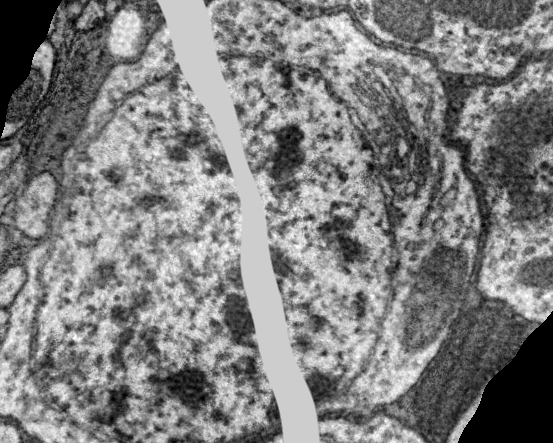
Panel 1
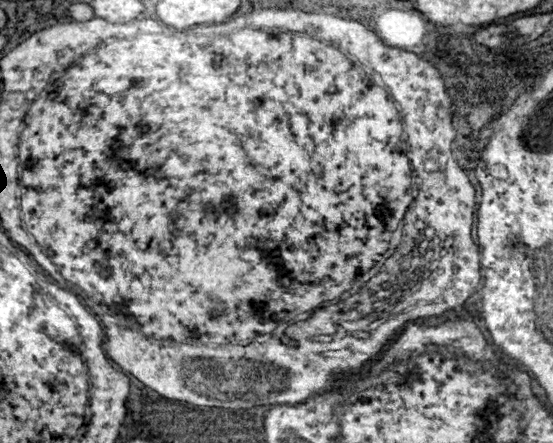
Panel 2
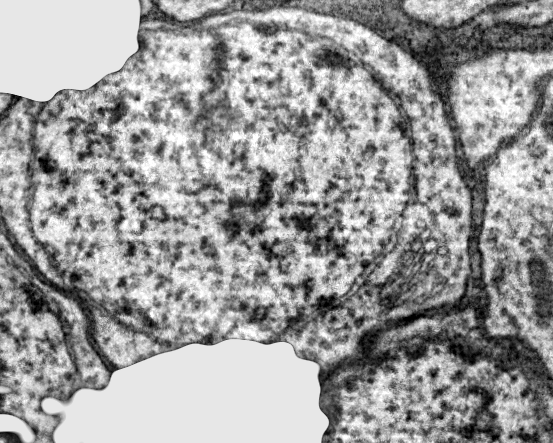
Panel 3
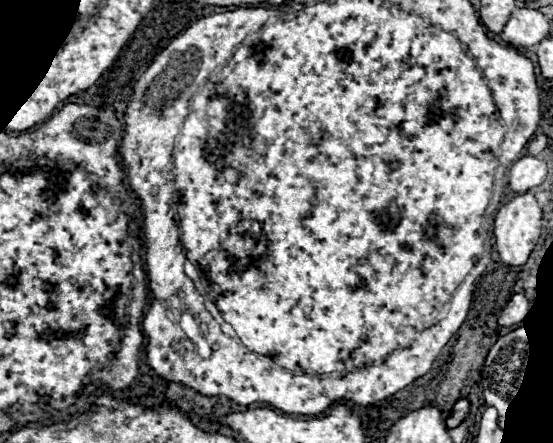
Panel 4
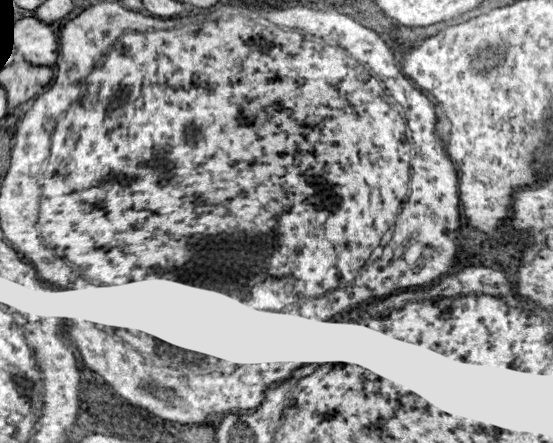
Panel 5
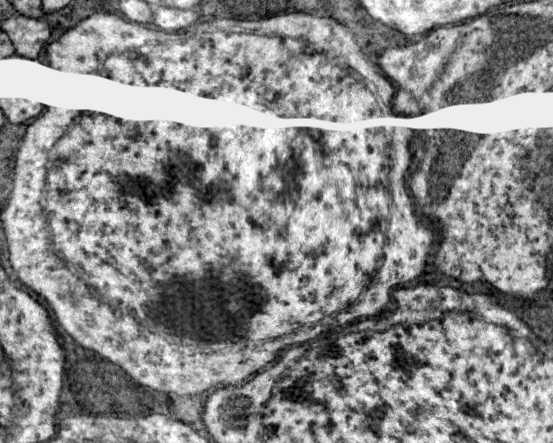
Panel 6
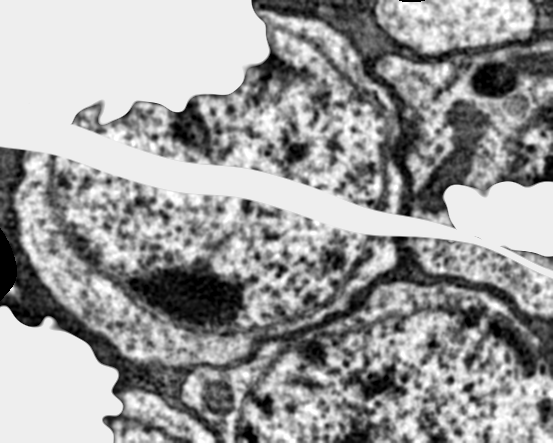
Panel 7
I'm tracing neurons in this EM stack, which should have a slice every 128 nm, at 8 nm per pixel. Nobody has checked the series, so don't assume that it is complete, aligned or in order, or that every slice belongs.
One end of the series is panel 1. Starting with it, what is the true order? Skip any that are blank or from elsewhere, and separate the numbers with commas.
1, 2, 3, 4, 5, 6, 7

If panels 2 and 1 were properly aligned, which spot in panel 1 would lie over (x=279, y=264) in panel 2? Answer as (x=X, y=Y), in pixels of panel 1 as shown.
(x=332, y=228)

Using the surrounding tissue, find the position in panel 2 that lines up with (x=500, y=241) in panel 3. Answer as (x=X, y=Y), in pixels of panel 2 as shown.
(x=503, y=240)

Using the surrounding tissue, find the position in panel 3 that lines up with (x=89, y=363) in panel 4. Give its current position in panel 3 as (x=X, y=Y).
(x=478, y=341)

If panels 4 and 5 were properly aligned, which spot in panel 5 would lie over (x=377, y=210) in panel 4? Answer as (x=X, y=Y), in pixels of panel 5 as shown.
(x=236, y=122)

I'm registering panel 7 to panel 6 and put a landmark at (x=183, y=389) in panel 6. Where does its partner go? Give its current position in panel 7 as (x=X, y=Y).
(x=169, y=371)

